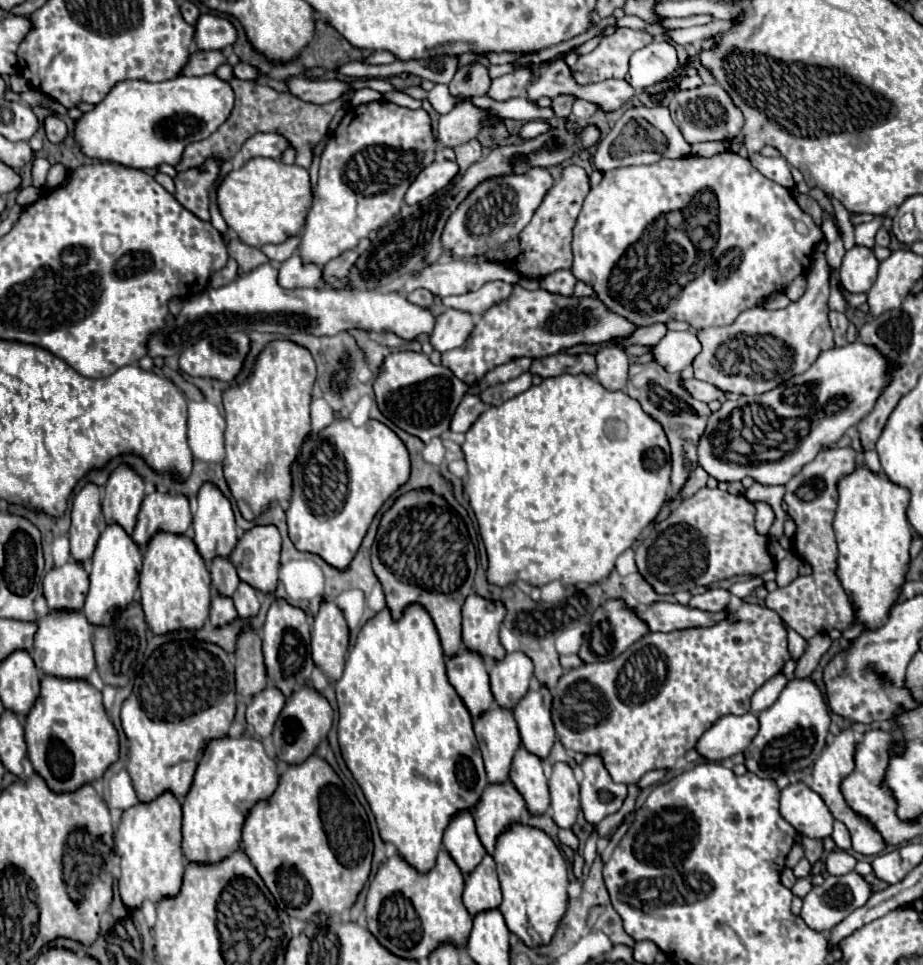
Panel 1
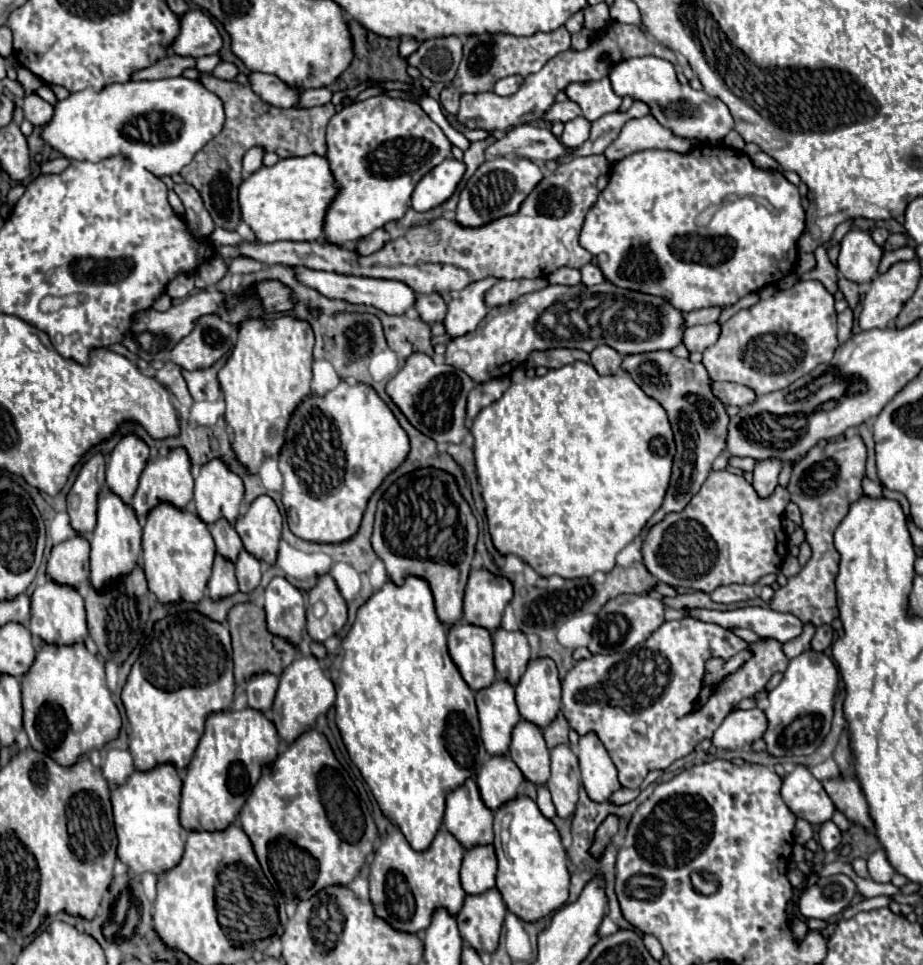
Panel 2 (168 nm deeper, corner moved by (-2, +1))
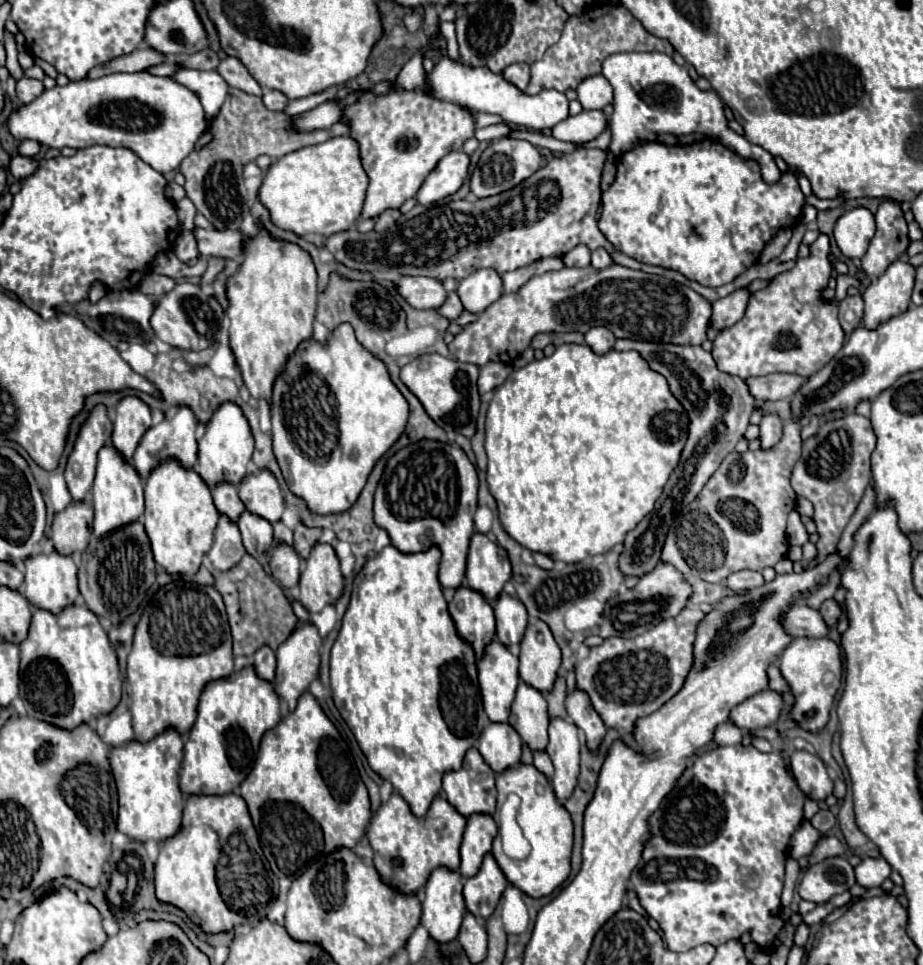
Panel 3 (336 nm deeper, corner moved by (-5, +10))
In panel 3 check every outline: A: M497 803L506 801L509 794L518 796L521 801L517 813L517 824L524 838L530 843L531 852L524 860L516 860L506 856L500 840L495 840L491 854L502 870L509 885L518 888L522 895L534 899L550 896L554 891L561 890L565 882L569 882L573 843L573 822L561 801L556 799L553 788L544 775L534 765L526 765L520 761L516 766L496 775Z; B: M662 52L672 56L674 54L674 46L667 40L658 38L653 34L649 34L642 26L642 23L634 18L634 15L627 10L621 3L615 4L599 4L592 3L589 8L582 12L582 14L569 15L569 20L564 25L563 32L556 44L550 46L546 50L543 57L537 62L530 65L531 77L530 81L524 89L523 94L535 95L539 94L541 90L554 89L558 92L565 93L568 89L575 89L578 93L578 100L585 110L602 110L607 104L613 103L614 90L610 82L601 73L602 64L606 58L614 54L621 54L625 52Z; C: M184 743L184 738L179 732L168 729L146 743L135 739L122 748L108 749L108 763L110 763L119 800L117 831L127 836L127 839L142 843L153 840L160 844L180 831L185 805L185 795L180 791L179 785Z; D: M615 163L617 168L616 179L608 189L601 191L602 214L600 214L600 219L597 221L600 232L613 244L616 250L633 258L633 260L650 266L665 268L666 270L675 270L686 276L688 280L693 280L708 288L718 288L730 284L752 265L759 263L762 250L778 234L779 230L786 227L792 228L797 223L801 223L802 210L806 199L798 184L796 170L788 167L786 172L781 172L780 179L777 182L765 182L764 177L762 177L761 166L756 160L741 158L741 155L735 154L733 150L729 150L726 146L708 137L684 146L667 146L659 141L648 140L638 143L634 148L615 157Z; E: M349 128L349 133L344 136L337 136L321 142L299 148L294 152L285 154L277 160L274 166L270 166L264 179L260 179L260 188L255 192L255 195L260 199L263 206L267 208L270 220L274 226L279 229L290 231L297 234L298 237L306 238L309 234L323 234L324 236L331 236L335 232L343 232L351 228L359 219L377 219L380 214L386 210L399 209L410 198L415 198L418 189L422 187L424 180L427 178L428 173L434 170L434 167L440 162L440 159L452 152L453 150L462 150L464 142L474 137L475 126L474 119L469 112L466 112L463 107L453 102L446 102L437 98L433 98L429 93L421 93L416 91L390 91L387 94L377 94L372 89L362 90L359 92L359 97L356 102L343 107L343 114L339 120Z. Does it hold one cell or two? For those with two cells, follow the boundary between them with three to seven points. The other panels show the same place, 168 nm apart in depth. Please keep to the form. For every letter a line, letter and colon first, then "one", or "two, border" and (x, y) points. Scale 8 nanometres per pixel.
A: one
B: two, border (601, 73), (585, 77), (574, 88)
C: one
D: one
E: two, border (346, 135), (358, 145), (358, 160), (368, 178), (360, 210), (361, 218)

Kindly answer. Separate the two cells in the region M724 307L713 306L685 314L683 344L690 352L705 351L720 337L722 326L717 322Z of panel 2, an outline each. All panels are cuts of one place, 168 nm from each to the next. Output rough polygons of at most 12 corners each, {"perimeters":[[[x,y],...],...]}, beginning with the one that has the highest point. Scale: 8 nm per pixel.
{"perimeters":[[[713,306],[685,314],[685,328],[718,321],[724,307]],[[717,321],[686,328],[683,344],[690,352],[717,342]]]}

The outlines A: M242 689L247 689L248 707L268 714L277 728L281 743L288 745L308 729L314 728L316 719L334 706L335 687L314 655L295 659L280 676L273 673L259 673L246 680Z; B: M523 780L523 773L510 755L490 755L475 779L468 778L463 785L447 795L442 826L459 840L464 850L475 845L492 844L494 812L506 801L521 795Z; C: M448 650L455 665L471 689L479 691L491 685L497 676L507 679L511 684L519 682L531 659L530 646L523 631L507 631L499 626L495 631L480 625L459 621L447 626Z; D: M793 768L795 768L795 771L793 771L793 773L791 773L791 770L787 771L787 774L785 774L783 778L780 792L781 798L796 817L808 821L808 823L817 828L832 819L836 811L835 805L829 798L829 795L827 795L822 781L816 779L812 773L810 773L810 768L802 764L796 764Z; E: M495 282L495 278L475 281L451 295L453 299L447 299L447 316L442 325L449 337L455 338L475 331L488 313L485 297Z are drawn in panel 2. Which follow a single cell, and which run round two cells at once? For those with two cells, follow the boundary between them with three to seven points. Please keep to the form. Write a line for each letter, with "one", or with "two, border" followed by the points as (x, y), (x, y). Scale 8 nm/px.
A: two, border (279, 676), (274, 695), (268, 713)
B: two, border (475, 779), (483, 802), (494, 811)
C: two, border (492, 632), (493, 663), (497, 675)
D: one
E: one

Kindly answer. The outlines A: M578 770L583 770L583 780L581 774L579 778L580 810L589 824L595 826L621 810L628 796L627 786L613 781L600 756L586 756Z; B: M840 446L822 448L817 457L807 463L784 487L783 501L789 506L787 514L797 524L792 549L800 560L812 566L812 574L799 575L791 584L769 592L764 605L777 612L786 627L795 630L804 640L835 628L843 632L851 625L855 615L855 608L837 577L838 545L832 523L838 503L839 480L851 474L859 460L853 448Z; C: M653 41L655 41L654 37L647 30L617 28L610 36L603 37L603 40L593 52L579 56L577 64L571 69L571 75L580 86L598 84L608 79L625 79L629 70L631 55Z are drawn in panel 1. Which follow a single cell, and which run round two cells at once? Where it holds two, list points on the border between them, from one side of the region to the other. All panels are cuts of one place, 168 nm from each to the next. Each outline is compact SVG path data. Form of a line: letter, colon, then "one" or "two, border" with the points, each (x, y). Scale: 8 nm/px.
A: one
B: one
C: one

